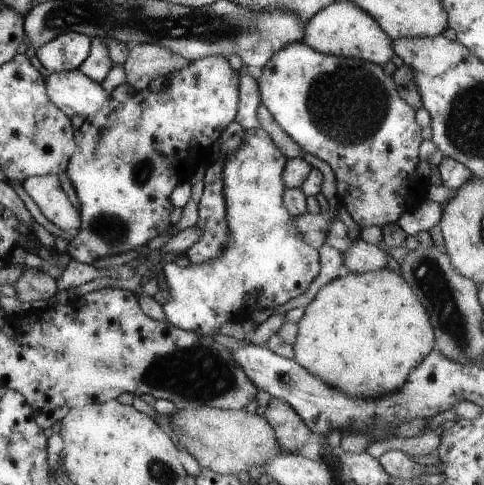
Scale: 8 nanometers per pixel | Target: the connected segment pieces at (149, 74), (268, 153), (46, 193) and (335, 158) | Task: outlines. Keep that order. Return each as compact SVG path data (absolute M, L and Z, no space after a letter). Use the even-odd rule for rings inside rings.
M138 43L134 46L123 63L127 74L127 82L136 86L140 80L148 82L154 77L166 77L172 72L187 67L191 59L181 57L173 50L164 48L161 44Z
M260 127L245 130L238 148L226 157L223 166L223 195L230 238L219 257L187 268L180 267L175 262L164 264L164 276L170 291L160 296L160 301L164 320L172 326L214 337L225 322L242 322L250 319L256 310L284 306L289 300L304 294L318 276L321 269L319 252L304 242L303 235L294 226L293 216L283 203L283 192L287 189L283 181L283 170L287 160L269 134Z
M34 175L24 179L22 188L33 198L43 215L62 230L79 230L80 211L68 199L58 175Z
M300 41L286 45L283 49L280 49L261 68L261 71L262 75L257 80L261 104L264 104L264 106L268 108L278 126L280 126L298 146L301 146L308 154L313 154L320 158L320 160L324 160L324 162L332 168L337 184L336 197L339 200L339 204L351 214L352 218L361 228L369 226L383 227L385 224L394 224L405 212L415 211L426 201L425 194L429 183L416 175L416 166L418 166L418 162L420 162L418 148L423 141L420 135L422 128L415 119L416 110L413 106L404 102L403 98L400 98L394 79L386 74L380 65L358 59L327 55L308 46L304 41Z

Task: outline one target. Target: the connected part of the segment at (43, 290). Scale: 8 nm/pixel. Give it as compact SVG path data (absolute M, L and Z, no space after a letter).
M25 268L20 278L13 284L16 297L22 302L48 300L59 292L57 280L46 273L46 270Z

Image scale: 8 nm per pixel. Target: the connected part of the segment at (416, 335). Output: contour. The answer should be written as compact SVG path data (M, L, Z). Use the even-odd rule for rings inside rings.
M388 267L365 273L349 272L329 282L310 302L297 324L293 359L347 397L375 399L396 392L404 386L411 370L435 348L435 330L428 311L402 275Z

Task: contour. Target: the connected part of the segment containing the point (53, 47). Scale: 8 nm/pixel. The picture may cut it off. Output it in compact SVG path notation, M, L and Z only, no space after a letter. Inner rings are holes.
M64 33L31 49L42 66L53 73L76 70L88 58L91 38L80 33Z

